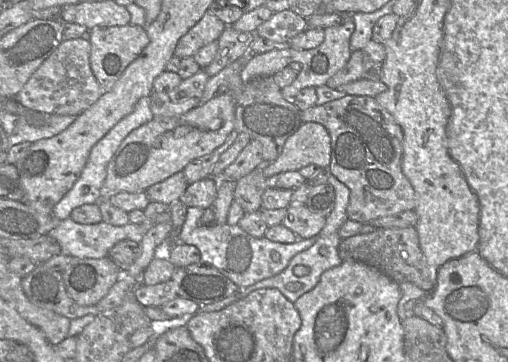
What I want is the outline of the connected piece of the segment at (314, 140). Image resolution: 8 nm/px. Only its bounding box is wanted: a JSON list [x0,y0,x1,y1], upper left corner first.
[262,122,331,178]

